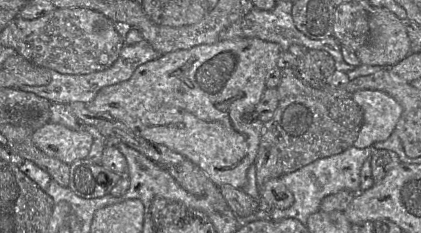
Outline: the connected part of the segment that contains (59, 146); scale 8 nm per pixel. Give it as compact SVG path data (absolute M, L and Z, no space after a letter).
M48 122L34 131L32 140L47 155L70 165L88 157L94 135L88 131L73 130Z

